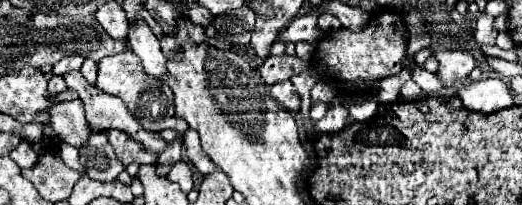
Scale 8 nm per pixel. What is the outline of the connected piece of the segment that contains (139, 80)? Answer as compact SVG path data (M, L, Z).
M125 51L125 53L117 53L113 57L105 57L99 61L99 77L95 83L97 89L101 89L103 93L115 95L119 99L125 101L125 105L129 107L131 115L149 131L163 131L163 129L177 129L175 127L175 107L173 107L173 91L159 83L159 79L147 75L141 67L141 61L137 59L137 55L133 55L133 51Z

